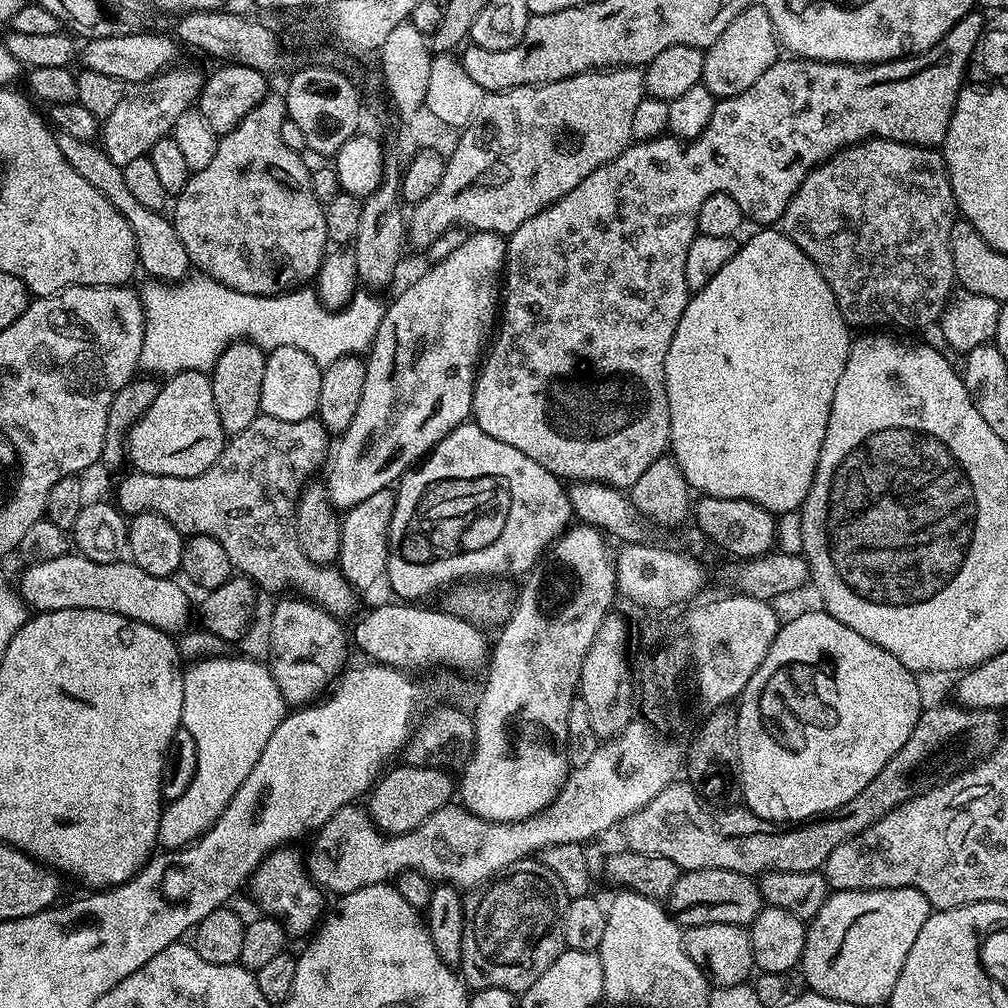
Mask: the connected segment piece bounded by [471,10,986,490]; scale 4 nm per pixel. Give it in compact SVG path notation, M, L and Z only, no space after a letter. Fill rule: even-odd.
M973 10L967 12L948 31L946 38L942 38L942 42L938 42L930 50L917 56L904 56L900 60L887 60L881 64L863 66L825 64L822 60L803 58L777 59L776 64L770 66L770 70L766 70L766 74L762 74L762 78L758 78L754 86L750 86L750 90L742 90L742 94L737 96L717 99L714 114L710 114L710 122L697 140L679 140L674 135L665 134L653 140L629 143L622 154L618 154L613 160L594 170L594 174L590 174L581 184L574 186L570 194L566 194L538 214L534 214L534 218L526 218L526 222L522 222L522 226L518 226L518 230L511 232L506 240L502 273L502 311L498 316L496 341L494 336L476 374L476 385L472 391L471 419L479 428L486 430L490 438L498 438L498 442L506 442L506 446L514 446L522 450L526 458L534 458L538 466L546 466L546 470L560 477L561 481L589 480L621 490L632 489L634 482L642 478L646 466L650 466L650 462L665 455L670 448L670 402L666 398L666 354L670 350L674 330L678 330L678 322L690 299L686 286L686 250L693 236L697 235L696 219L702 202L706 202L706 198L714 194L725 192L730 198L734 198L734 202L738 202L738 206L751 223L753 220L756 226L772 226L783 218L786 206L790 206L790 198L794 198L798 186L802 186L804 179L814 168L829 160L841 148L848 148L862 140L879 138L939 149L946 138L946 130L950 126L950 118L954 114L958 94L961 88L965 87L974 46L984 31L986 31L985 13Z

